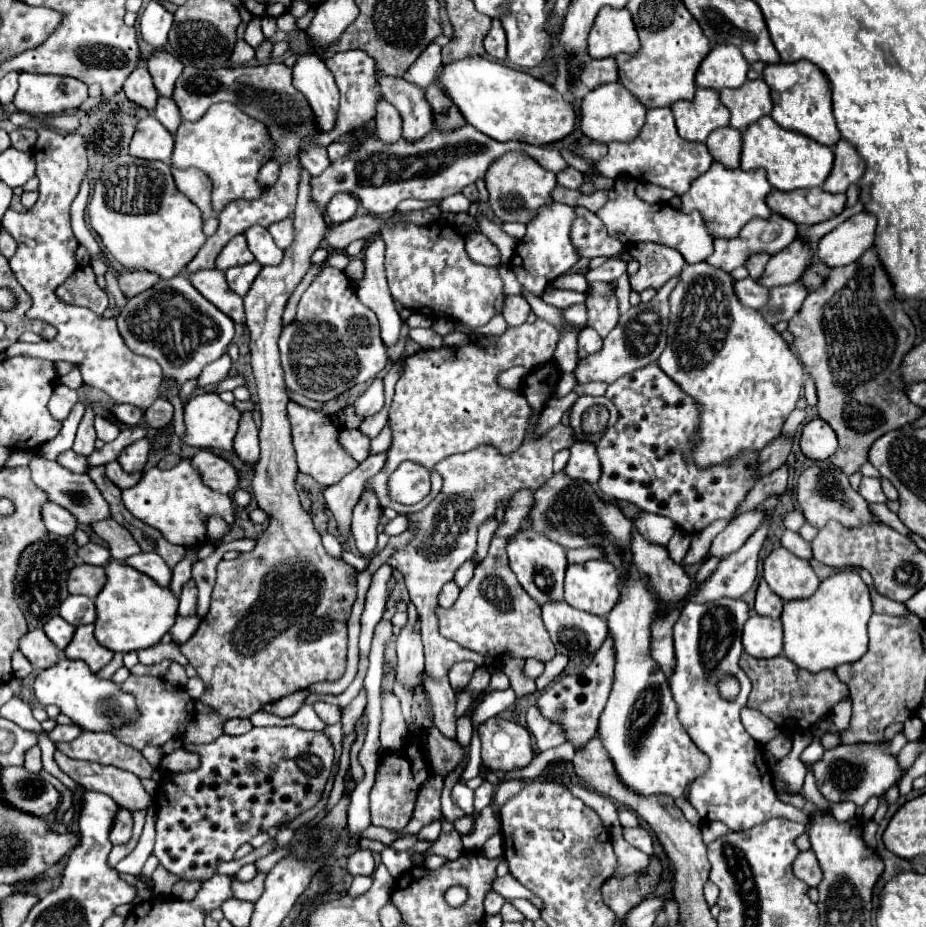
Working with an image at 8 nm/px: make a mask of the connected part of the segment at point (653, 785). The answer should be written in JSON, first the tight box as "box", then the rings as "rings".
{"box":[599,577,709,799],"rings":[[[629,577],[623,585],[621,599],[617,607],[607,615],[607,625],[609,633],[613,635],[615,641],[615,651],[617,651],[617,663],[615,663],[615,679],[613,679],[613,689],[607,701],[605,711],[601,713],[599,719],[599,737],[609,753],[609,757],[615,761],[619,779],[633,791],[643,793],[643,795],[653,795],[653,793],[665,793],[677,799],[681,797],[687,789],[687,785],[701,777],[705,771],[709,771],[709,757],[695,747],[695,743],[689,739],[687,731],[679,725],[677,719],[677,709],[673,707],[673,697],[669,691],[669,683],[665,681],[663,671],[657,667],[657,663],[649,655],[649,637],[651,637],[651,621],[657,617],[657,599],[647,591],[645,579],[643,577]]]}

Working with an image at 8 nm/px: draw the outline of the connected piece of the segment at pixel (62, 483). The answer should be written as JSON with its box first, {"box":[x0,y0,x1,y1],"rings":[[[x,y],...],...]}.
{"box":[29,453,111,525],"rings":[[[41,453],[33,455],[33,459],[29,461],[29,469],[31,469],[33,483],[47,493],[47,499],[51,503],[57,503],[57,505],[65,507],[69,513],[73,513],[73,517],[77,519],[77,523],[81,523],[81,525],[93,525],[97,521],[103,521],[103,519],[111,517],[109,503],[103,499],[101,491],[89,479],[89,475],[77,475],[73,471],[67,471],[57,461],[45,459]]]}

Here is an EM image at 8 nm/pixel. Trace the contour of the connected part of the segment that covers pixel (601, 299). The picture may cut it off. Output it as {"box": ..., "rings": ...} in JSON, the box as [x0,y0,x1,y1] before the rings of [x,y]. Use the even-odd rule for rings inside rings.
{"box":[587,283,619,337],"rings":[[[589,283],[587,289],[587,325],[605,337],[619,321],[619,301],[611,283]]]}

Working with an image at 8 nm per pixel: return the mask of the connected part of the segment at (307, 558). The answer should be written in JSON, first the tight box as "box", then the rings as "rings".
{"box":[181,169,357,745],"rings":[[[303,169],[301,183],[299,183],[299,197],[297,197],[297,209],[293,217],[293,245],[285,249],[285,257],[279,265],[263,267],[257,279],[253,281],[253,287],[245,295],[245,315],[247,315],[247,329],[251,333],[251,367],[257,381],[257,397],[259,397],[259,409],[261,409],[261,459],[255,467],[253,475],[253,495],[261,509],[265,509],[271,515],[269,527],[263,535],[257,537],[257,547],[251,553],[241,553],[235,561],[221,561],[217,565],[217,583],[213,587],[211,595],[211,607],[205,619],[201,619],[199,629],[195,635],[181,645],[181,653],[187,657],[187,661],[195,667],[197,675],[205,683],[205,693],[201,697],[203,703],[211,705],[219,711],[221,719],[213,719],[213,715],[195,717],[191,725],[187,727],[183,735],[185,745],[203,745],[213,743],[221,735],[221,725],[225,719],[241,717],[247,719],[251,713],[259,711],[263,705],[273,703],[285,695],[291,695],[295,691],[307,689],[313,683],[319,681],[337,681],[343,677],[347,667],[347,621],[351,617],[351,609],[357,597],[357,583],[355,583],[355,567],[347,565],[339,557],[331,557],[319,539],[319,533],[315,531],[311,517],[305,513],[305,509],[299,503],[297,491],[295,491],[295,479],[297,479],[297,461],[295,461],[295,449],[291,443],[291,423],[287,417],[287,387],[283,381],[283,369],[279,363],[279,349],[277,339],[281,335],[281,315],[285,311],[285,305],[295,291],[295,287],[301,283],[305,273],[311,267],[311,255],[325,239],[325,221],[321,215],[317,215],[317,209],[311,203],[311,191],[309,191],[309,179],[311,175]]]}

